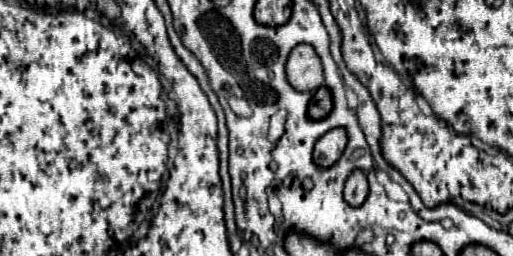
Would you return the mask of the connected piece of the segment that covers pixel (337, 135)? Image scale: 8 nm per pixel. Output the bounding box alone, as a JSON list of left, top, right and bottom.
[313,129,347,167]

